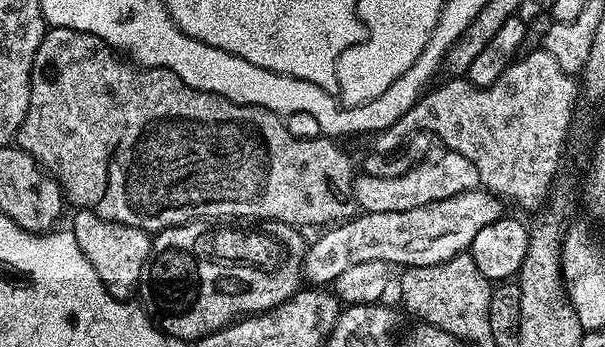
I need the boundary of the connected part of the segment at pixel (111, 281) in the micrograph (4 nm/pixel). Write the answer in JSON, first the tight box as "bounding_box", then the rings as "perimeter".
{"bounding_box":[70,209,152,293],"perimeter":[[[80,209],[75,214],[70,224],[74,241],[78,241],[78,249],[94,267],[94,273],[98,273],[105,287],[116,293],[135,288],[139,284],[146,257],[150,253],[152,239],[149,232],[100,219],[92,211]]]}

